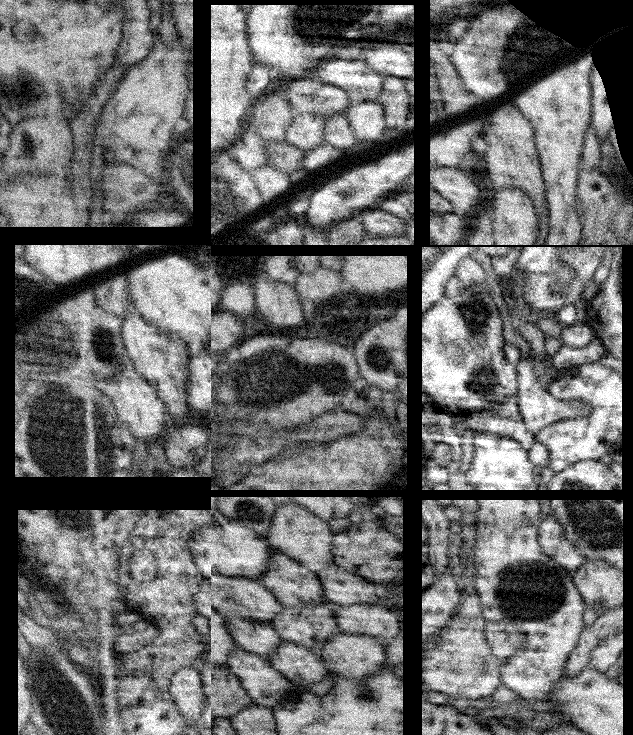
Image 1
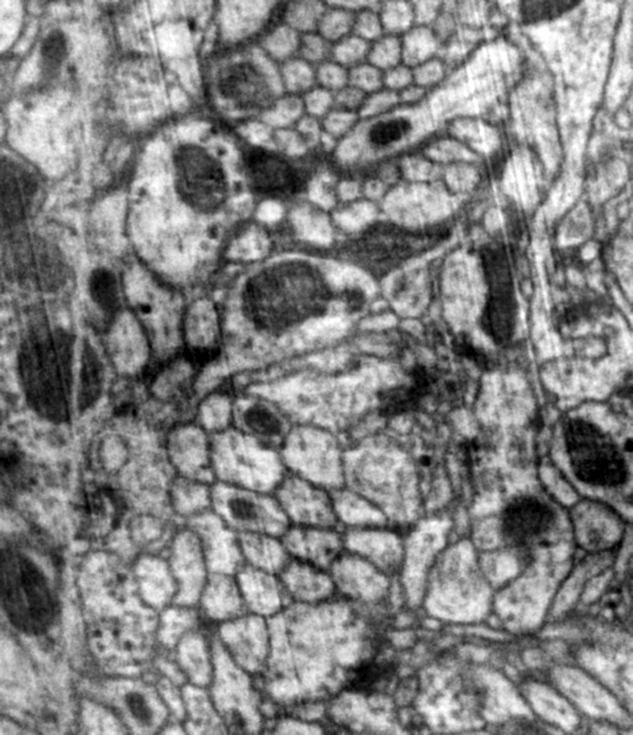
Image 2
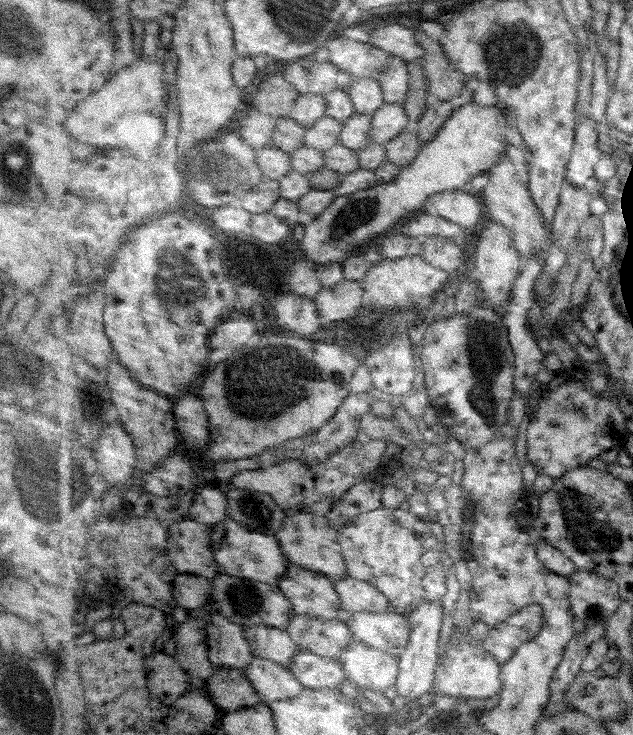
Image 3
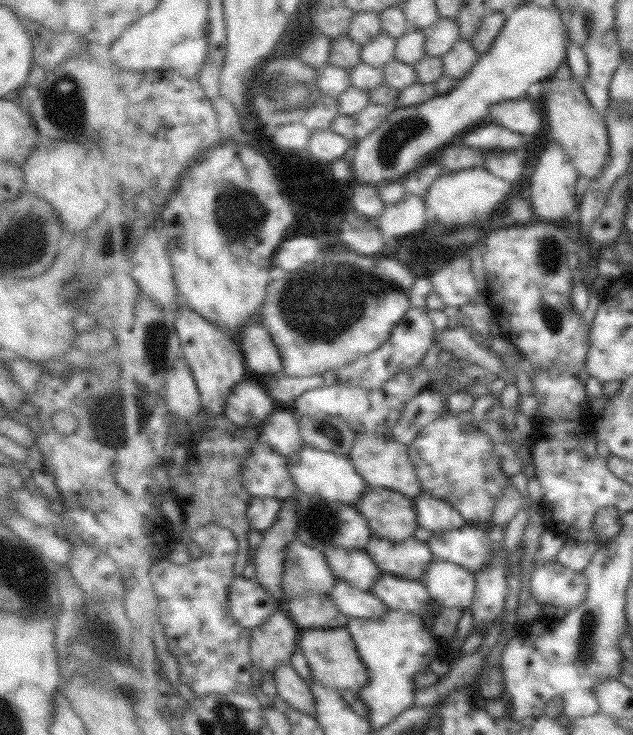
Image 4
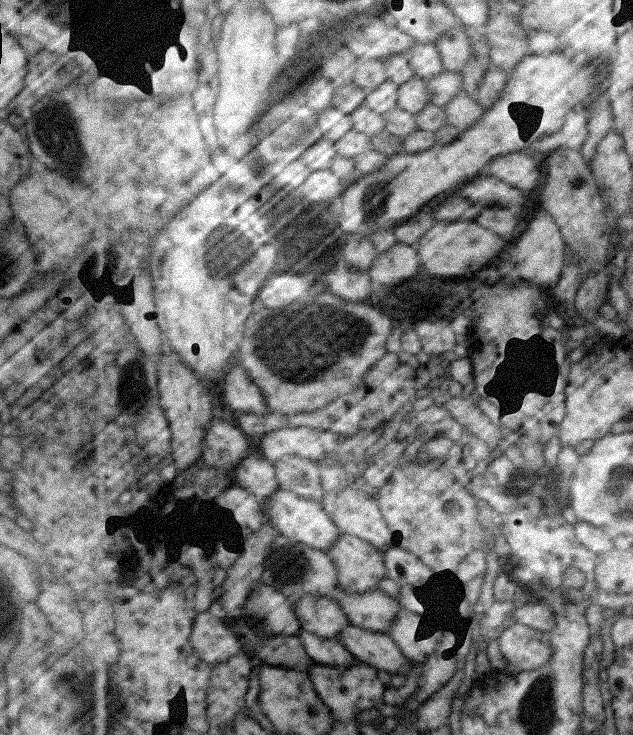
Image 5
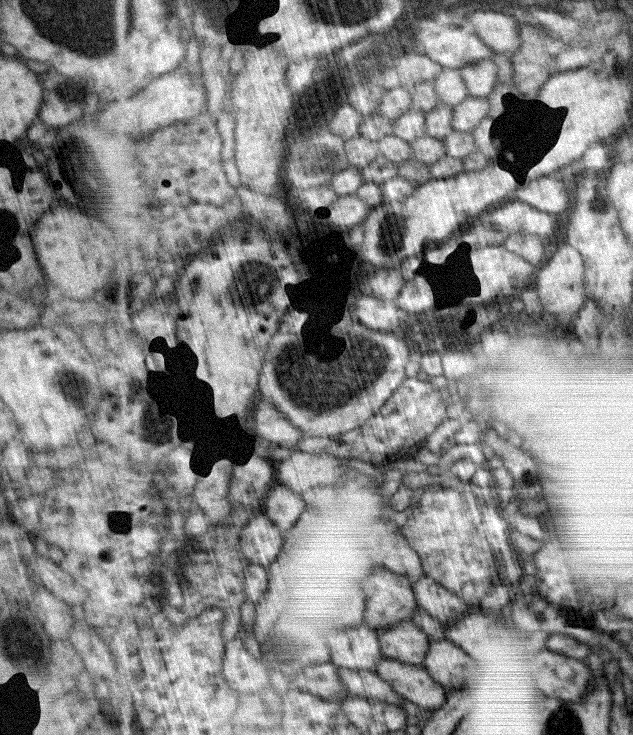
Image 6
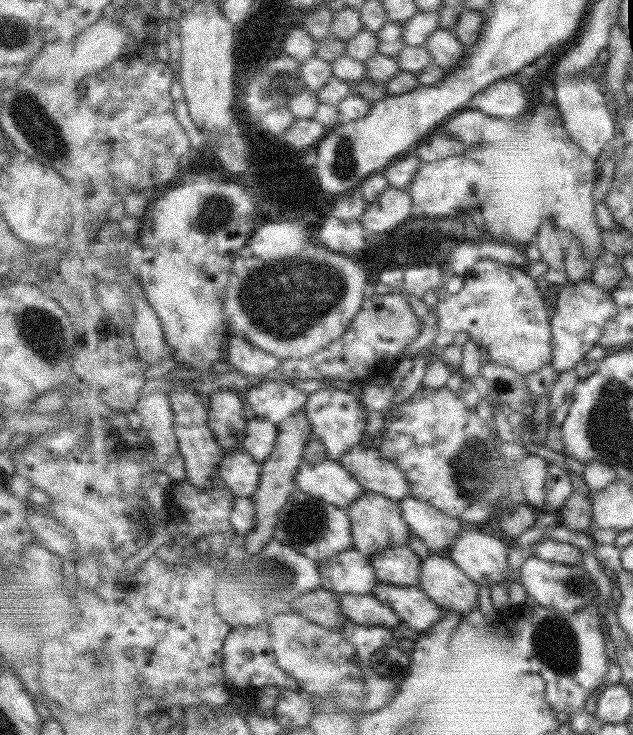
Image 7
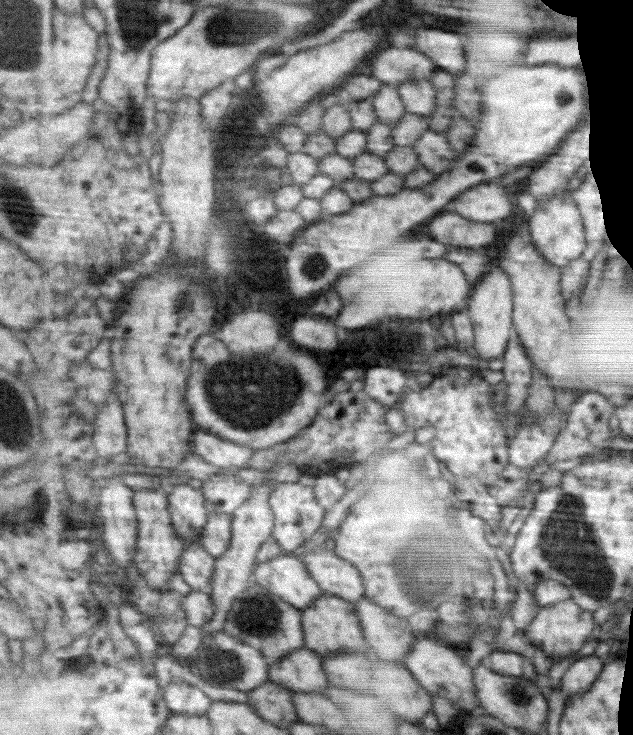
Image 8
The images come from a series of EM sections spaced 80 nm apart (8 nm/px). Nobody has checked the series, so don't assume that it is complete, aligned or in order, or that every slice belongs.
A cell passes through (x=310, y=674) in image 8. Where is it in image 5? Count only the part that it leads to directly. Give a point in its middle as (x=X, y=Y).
(x=323, y=616)

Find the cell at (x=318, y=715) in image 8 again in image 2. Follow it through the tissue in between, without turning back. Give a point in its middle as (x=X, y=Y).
(x=266, y=595)

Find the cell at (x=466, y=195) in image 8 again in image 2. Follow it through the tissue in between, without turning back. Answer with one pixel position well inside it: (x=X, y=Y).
(x=484, y=138)

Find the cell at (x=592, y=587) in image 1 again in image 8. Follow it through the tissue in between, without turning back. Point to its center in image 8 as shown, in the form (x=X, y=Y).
(x=559, y=630)

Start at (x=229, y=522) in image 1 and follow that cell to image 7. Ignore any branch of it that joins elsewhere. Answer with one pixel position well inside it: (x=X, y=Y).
(x=328, y=481)

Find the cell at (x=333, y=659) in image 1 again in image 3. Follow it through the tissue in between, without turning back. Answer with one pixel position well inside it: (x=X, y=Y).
(x=367, y=668)

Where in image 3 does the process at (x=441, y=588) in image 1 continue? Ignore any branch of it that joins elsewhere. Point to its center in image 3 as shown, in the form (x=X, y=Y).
(x=418, y=664)

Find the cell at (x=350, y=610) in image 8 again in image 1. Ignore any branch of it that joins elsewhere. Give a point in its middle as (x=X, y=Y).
(x=295, y=587)

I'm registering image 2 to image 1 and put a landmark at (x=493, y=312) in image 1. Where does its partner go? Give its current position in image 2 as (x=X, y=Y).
(x=514, y=252)

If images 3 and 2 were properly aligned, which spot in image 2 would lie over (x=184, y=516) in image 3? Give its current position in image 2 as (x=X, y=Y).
(x=193, y=427)

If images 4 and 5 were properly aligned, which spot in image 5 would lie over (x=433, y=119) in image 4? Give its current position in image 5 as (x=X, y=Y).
(x=424, y=166)

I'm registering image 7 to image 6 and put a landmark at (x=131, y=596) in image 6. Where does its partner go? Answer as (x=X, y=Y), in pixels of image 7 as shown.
(x=113, y=533)

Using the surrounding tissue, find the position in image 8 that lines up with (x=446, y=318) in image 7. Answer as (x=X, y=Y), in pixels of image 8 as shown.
(x=408, y=418)

